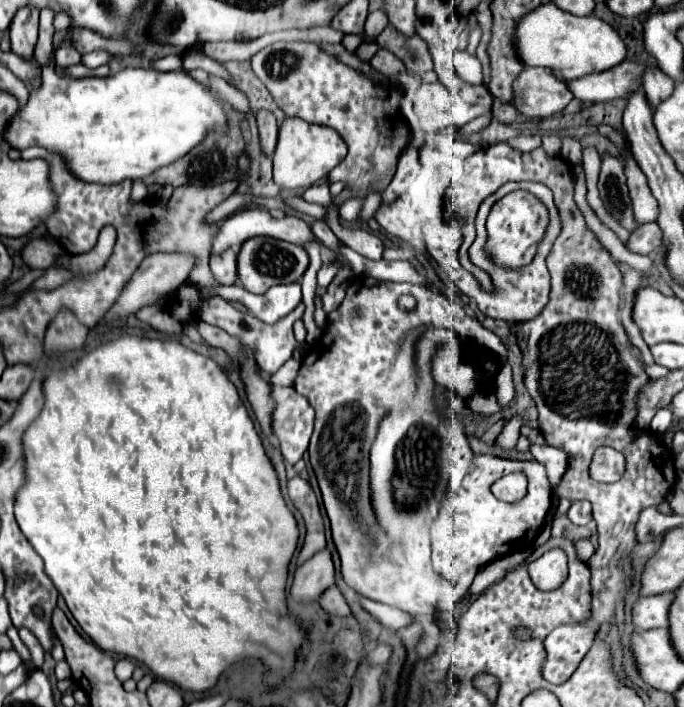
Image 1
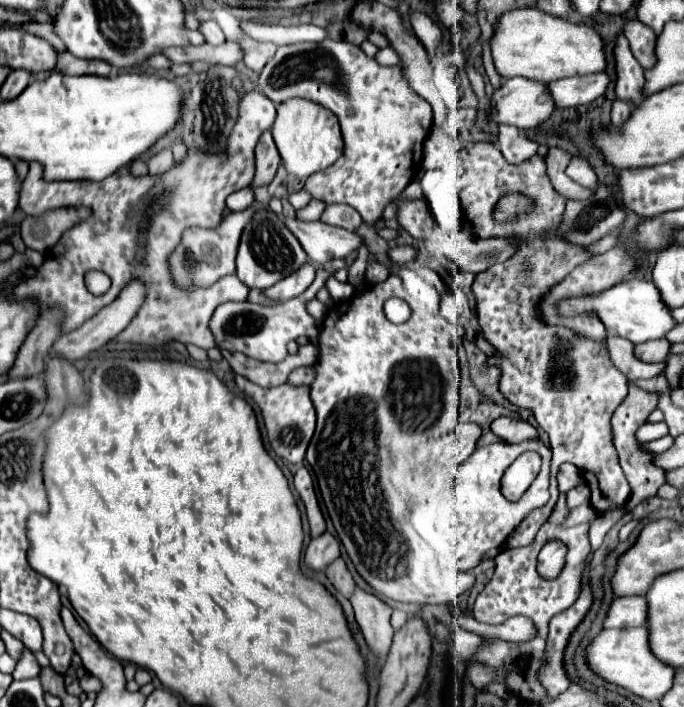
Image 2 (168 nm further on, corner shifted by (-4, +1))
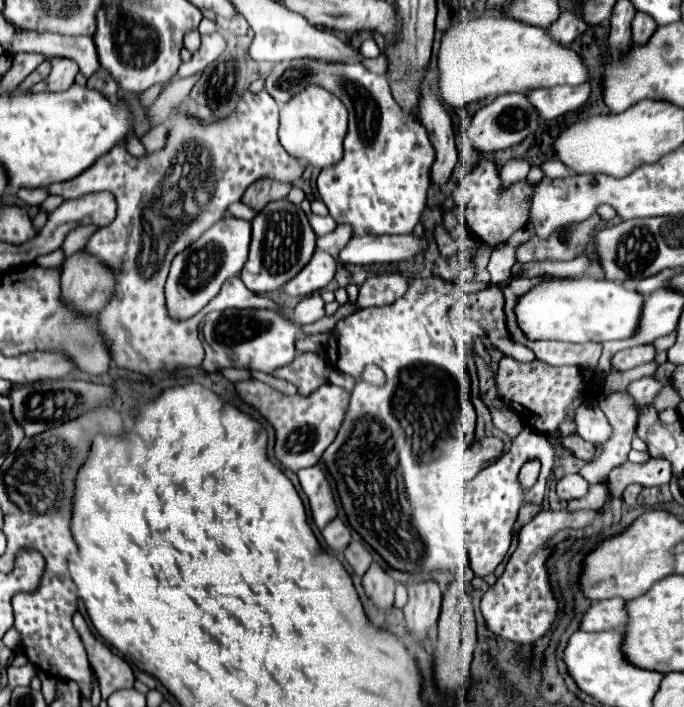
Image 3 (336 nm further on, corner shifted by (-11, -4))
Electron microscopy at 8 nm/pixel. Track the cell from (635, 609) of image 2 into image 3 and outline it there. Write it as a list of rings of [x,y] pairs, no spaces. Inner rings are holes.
[[[611,598],[611,600],[599,600],[591,602],[587,612],[581,618],[579,630],[587,632],[601,632],[601,630],[617,630],[625,634],[625,602],[621,598]]]

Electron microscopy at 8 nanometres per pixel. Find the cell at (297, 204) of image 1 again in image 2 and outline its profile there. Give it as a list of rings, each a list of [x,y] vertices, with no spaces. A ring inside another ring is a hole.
[[[254,201],[248,209],[238,211],[238,213],[230,213],[224,217],[222,225],[218,229],[206,231],[206,229],[188,229],[182,237],[182,243],[176,247],[172,259],[170,259],[170,267],[174,273],[174,279],[178,281],[180,287],[186,285],[200,285],[200,287],[208,287],[212,285],[216,279],[224,277],[224,275],[234,275],[236,273],[236,249],[238,249],[238,241],[240,235],[244,231],[244,227],[254,219],[254,215],[268,205]]]

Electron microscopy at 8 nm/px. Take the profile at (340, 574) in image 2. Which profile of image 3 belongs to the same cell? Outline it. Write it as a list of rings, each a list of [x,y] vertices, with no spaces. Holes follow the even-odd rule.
[[[353,540],[345,548],[345,558],[351,564],[355,574],[365,574],[365,570],[373,562],[373,552],[371,552],[371,548],[363,540]]]

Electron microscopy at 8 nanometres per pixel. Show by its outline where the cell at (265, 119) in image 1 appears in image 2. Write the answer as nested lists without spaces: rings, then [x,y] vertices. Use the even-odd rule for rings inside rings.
[[[264,131],[256,145],[256,175],[252,187],[268,185],[274,179],[278,165],[280,165],[280,155],[272,139],[272,131]]]

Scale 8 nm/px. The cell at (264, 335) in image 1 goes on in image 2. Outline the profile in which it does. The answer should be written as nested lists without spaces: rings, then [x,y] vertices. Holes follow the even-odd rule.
[[[320,265],[316,269],[316,279],[314,283],[304,291],[304,295],[284,301],[284,303],[276,303],[276,305],[254,305],[248,301],[228,301],[216,307],[214,315],[212,315],[212,333],[216,337],[216,345],[224,347],[224,349],[234,349],[234,351],[242,351],[258,361],[268,361],[268,363],[280,363],[282,359],[286,359],[288,351],[286,345],[288,341],[305,335],[313,345],[318,347],[318,337],[320,333],[320,322],[314,319],[308,309],[306,303],[312,301],[316,297],[316,293],[324,287],[326,279],[332,275],[332,269],[326,269],[324,265]]]

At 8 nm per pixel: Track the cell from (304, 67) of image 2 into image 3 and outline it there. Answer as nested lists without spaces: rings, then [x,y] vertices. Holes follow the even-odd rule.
[[[285,60],[271,68],[265,90],[285,104],[307,84],[329,88],[349,110],[349,132],[345,136],[343,158],[321,170],[317,190],[331,218],[349,224],[353,236],[367,234],[411,234],[427,208],[429,168],[435,162],[427,130],[403,114],[391,96],[387,74],[375,76],[359,62],[327,64],[323,60]]]

